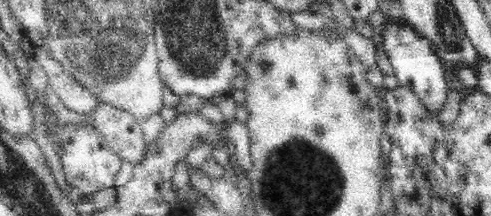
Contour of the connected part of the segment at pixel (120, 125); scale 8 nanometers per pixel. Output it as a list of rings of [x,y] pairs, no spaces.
[[[101,103],[93,115],[92,122],[123,162],[131,165],[143,163],[147,145],[141,123],[134,115]]]

